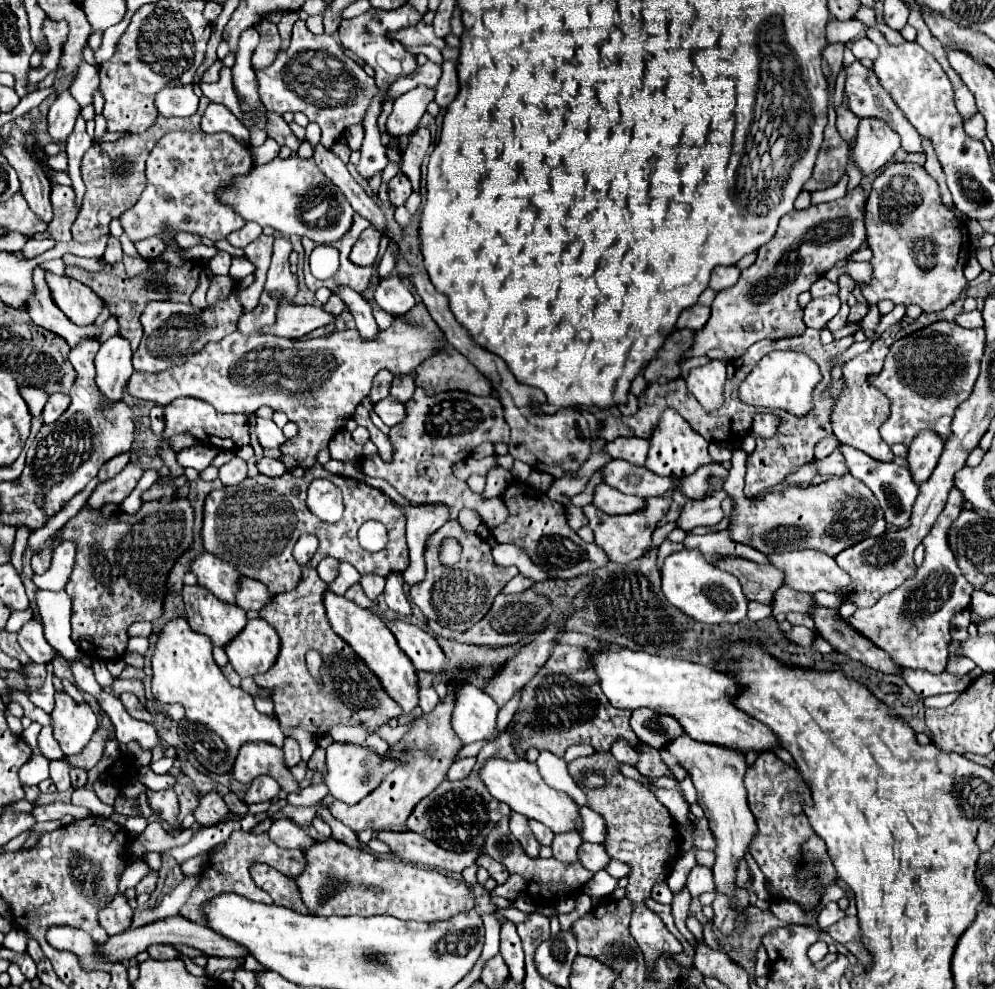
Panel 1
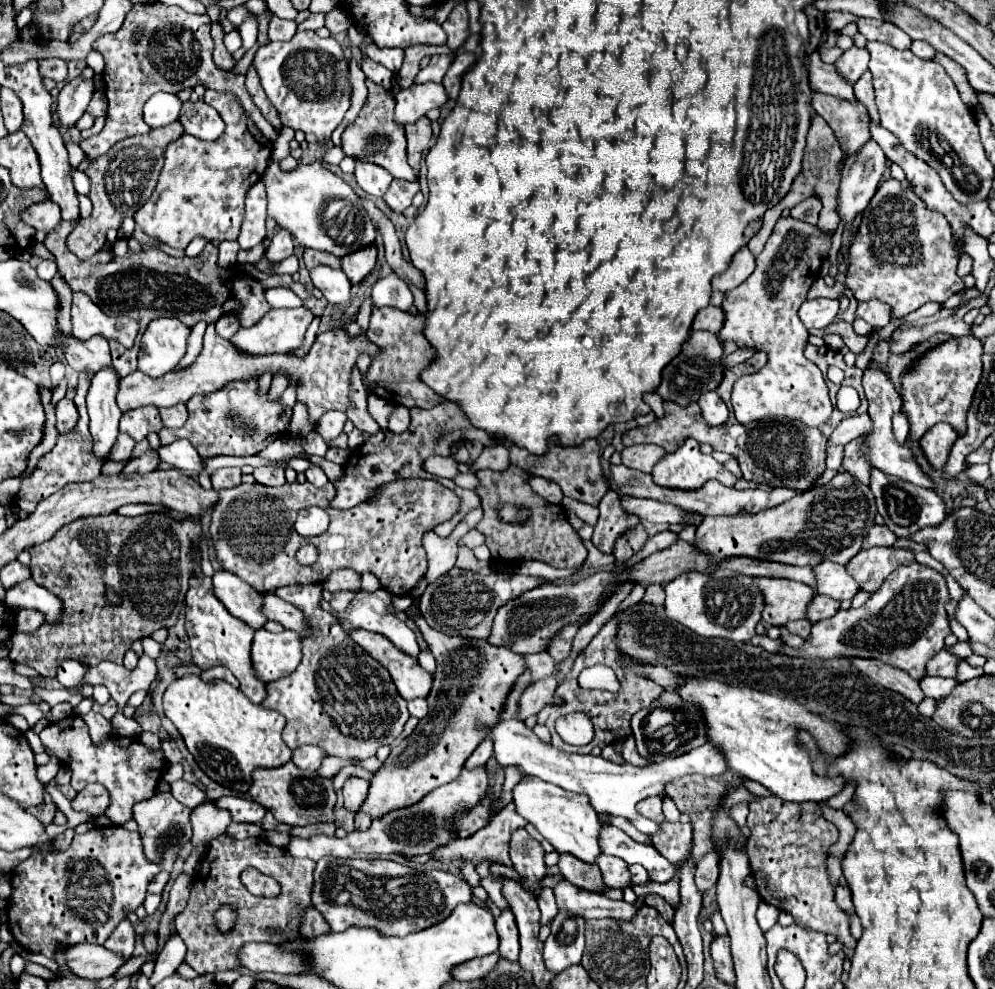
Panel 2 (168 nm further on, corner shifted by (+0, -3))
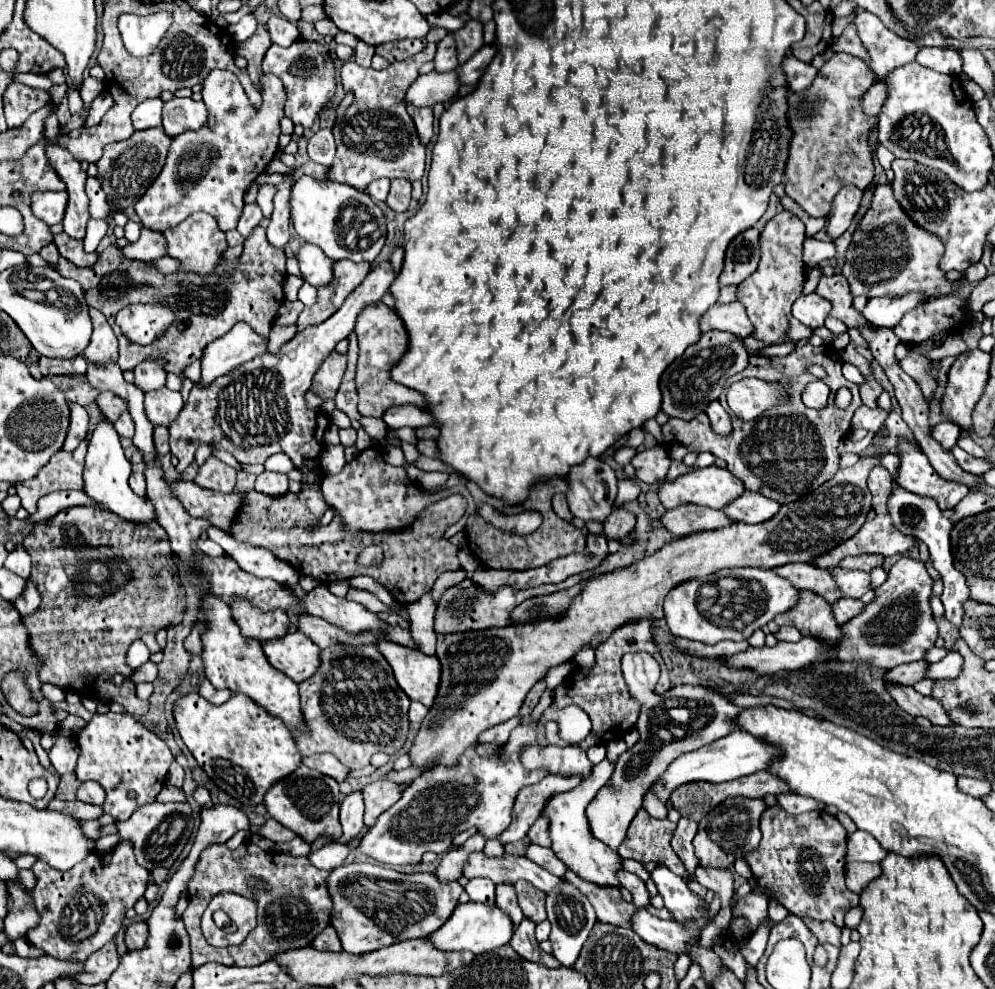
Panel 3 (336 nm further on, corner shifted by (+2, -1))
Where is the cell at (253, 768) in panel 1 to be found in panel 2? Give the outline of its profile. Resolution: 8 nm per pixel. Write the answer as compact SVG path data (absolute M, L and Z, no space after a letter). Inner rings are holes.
M292 761L274 769L254 769L248 795L264 805L274 817L288 825L310 825L320 821L334 821L336 793L330 779L318 777L314 771L300 771Z

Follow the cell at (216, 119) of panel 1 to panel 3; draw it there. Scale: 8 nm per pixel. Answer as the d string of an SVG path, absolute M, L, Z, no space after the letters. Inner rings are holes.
M172 99L164 103L162 109L162 127L168 137L174 137L182 131L198 129L206 123L208 111L202 101L194 99Z

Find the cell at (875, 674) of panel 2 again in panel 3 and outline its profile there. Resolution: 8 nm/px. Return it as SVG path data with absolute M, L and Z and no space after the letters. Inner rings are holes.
M886 687L894 701L912 717L926 717L932 725L952 725L952 719L934 697L924 697L914 687Z

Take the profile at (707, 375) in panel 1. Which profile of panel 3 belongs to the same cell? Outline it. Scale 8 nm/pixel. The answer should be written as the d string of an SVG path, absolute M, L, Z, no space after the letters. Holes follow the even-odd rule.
M714 401L710 403L710 407L706 409L706 415L710 417L710 425L712 425L712 431L718 433L718 435L730 435L732 433L732 417L724 411L724 407Z

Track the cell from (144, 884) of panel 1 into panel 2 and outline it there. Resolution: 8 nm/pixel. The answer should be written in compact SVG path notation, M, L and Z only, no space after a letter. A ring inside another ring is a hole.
M160 871L160 873L158 873L158 875L156 875L152 881L150 881L150 885L148 885L148 891L150 891L150 893L156 893L156 895L160 895L166 883L168 883L168 873L166 873L166 871Z

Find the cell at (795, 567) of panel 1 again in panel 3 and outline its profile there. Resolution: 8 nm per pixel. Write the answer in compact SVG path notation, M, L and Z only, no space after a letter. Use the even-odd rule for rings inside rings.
M832 567L830 573L834 575L834 579L838 579L838 587L846 597L860 599L866 591L872 589L872 577L866 571L846 571Z

